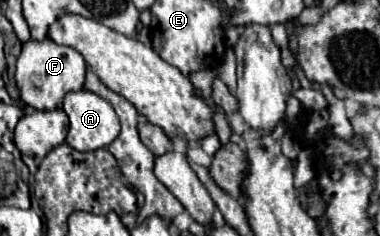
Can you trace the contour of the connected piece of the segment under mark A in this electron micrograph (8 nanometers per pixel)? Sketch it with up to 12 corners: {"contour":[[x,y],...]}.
{"contour":[[80,89],[64,97],[66,143],[76,151],[108,147],[118,115]]}

